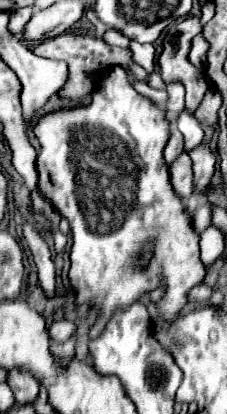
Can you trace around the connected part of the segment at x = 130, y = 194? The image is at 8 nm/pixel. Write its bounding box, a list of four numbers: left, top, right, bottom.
[34,66,206,341]

